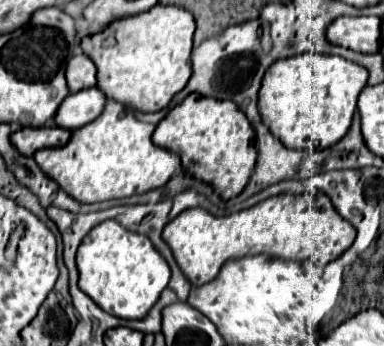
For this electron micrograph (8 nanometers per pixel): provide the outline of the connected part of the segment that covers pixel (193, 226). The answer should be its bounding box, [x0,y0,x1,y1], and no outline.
[163,193,355,287]

